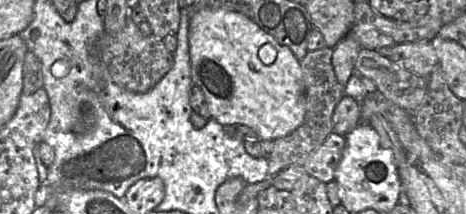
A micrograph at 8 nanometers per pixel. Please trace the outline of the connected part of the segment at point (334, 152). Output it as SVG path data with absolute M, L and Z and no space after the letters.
M331 133L321 146L309 154L302 166L310 176L320 181L333 181L345 145L345 136Z

